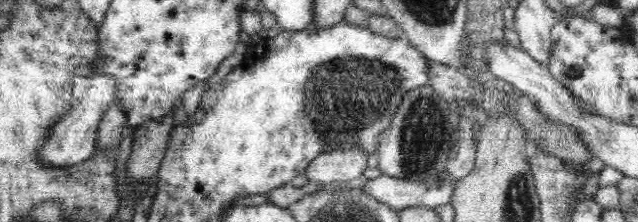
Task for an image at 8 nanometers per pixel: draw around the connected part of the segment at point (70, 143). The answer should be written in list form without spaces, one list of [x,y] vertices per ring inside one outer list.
[[[101,72],[93,76],[74,76],[71,85],[69,113],[52,125],[46,143],[38,149],[38,158],[50,168],[69,168],[86,161],[96,152],[96,131],[102,117],[112,107],[118,91],[118,80]]]

